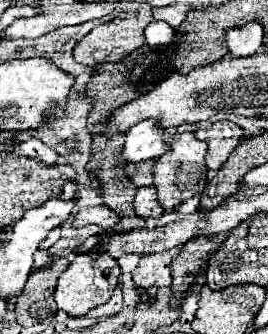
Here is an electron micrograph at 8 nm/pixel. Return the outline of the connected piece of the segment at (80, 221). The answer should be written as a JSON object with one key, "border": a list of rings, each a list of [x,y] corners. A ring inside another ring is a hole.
{"border":[[[107,205],[101,207],[91,207],[91,209],[81,209],[75,217],[73,217],[73,225],[75,227],[85,227],[87,223],[99,225],[105,231],[111,231],[117,223],[119,223],[119,215],[115,211],[111,211]]]}

